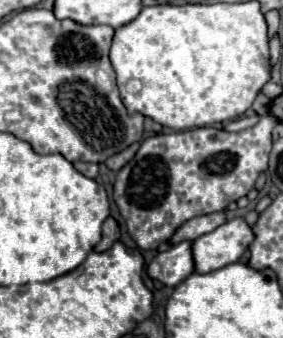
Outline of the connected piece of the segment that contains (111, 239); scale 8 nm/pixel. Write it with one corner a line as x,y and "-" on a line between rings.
109,216
109,218
105,220
105,224
103,224
103,238
101,238
101,242
95,246
95,252
105,252
105,250
109,250
117,240
119,240
119,226
117,226
115,218

